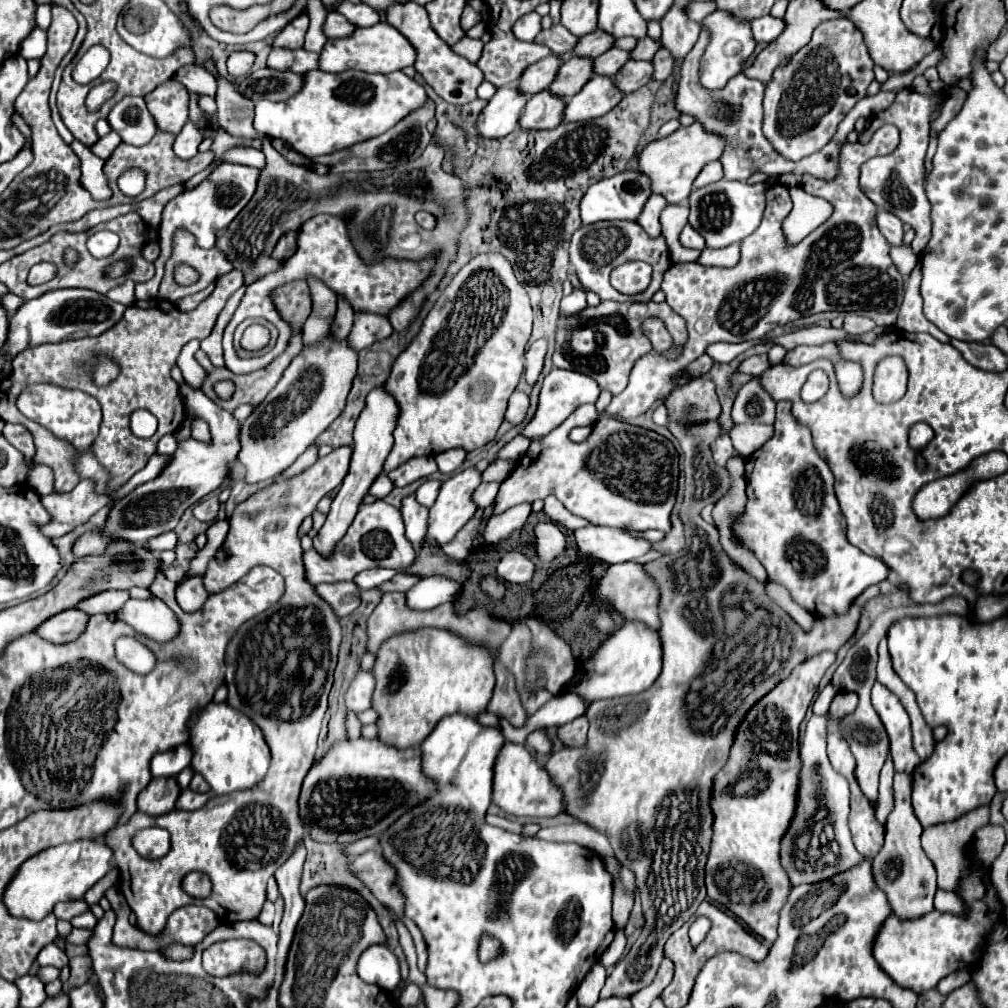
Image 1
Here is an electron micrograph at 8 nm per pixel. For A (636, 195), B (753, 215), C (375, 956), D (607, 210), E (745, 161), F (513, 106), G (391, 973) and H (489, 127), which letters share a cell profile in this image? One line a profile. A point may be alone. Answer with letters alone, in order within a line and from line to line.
A D
B
C G
E
F H

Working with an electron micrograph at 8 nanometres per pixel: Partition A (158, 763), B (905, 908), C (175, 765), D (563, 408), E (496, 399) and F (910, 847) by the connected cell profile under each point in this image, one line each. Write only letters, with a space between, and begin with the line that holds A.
A C
B F
D
E

